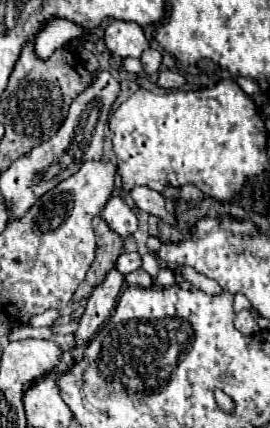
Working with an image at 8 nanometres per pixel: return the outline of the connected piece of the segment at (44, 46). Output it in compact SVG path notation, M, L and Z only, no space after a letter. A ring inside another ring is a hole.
M51 20L49 28L43 28L35 40L35 54L41 60L49 58L54 51L73 39L85 36L85 31L67 20Z

